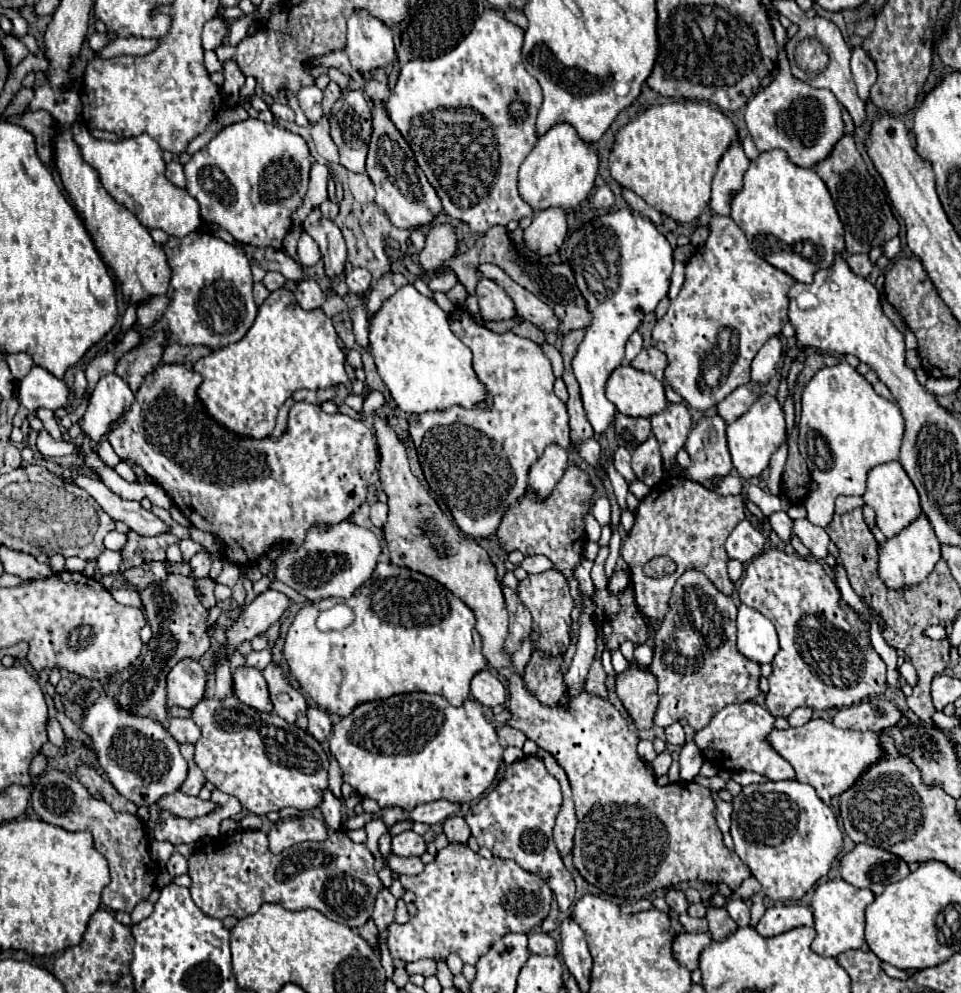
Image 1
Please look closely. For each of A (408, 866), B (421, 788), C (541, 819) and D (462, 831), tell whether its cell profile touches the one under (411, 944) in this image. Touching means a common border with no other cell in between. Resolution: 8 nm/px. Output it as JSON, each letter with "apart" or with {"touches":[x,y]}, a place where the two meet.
{"A":{"touches":[414,874]},"B":"apart","C":{"touches":[528,871]},"D":{"touches":[459,842]}}

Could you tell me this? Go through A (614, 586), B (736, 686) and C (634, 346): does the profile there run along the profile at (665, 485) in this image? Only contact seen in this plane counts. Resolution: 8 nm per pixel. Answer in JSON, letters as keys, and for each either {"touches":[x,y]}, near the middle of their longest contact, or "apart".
{"A":{"touches":[629,578]},"B":{"touches":[679,577]},"C":"apart"}

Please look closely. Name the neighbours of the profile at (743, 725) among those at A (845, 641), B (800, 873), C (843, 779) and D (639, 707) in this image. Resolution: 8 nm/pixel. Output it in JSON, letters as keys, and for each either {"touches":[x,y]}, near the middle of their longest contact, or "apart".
{"A":{"touches":[769,711]},"B":{"touches":[780,780]},"C":{"touches":[780,754]},"D":"apart"}

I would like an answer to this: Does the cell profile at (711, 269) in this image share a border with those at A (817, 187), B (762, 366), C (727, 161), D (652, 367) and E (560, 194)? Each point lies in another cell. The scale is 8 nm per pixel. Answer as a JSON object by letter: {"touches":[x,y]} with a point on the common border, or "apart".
{"A":{"touches":[758,254]},"B":{"touches":[757,351]},"C":{"touches":[721,214]},"D":{"touches":[665,358]},"E":"apart"}

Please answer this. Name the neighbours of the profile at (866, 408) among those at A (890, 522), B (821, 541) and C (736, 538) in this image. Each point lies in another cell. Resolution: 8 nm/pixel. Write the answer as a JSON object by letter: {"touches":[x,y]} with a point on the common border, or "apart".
{"A":{"touches":[871,469]},"B":{"touches":[814,524]},"C":"apart"}

